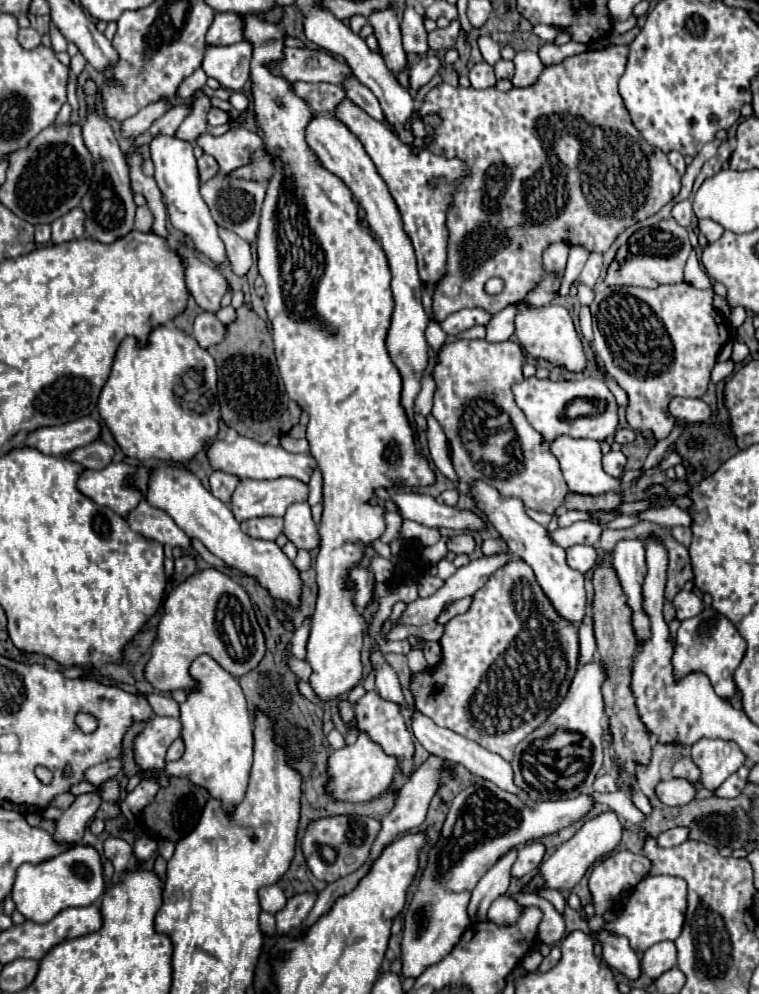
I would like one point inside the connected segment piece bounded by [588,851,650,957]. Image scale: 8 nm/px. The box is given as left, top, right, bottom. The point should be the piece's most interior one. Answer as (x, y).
(620, 871)

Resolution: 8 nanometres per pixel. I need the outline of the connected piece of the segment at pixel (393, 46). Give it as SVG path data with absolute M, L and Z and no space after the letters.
M390 7L378 13L370 13L368 23L374 27L374 35L380 43L380 51L388 69L400 73L406 65L406 53L402 49L402 35L396 11Z

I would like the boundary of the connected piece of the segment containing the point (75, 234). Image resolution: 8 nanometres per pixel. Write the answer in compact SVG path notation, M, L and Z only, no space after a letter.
M72 209L64 217L52 223L52 243L60 245L74 239L84 239L84 213L82 209Z

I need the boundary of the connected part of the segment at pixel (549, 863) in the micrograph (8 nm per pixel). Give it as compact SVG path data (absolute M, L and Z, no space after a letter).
M602 813L596 819L590 819L582 825L582 829L566 843L562 843L542 865L540 865L540 875L542 875L542 889L556 889L556 891L570 891L586 873L588 867L598 857L604 857L612 849L618 847L622 839L622 823L616 813Z

